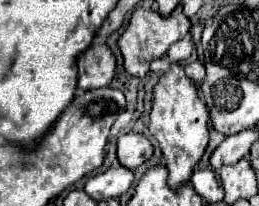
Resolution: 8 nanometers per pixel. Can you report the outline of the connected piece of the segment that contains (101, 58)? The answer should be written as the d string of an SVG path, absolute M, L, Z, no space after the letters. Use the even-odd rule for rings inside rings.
M92 44L78 56L78 88L94 90L108 86L114 78L116 58L106 44Z

